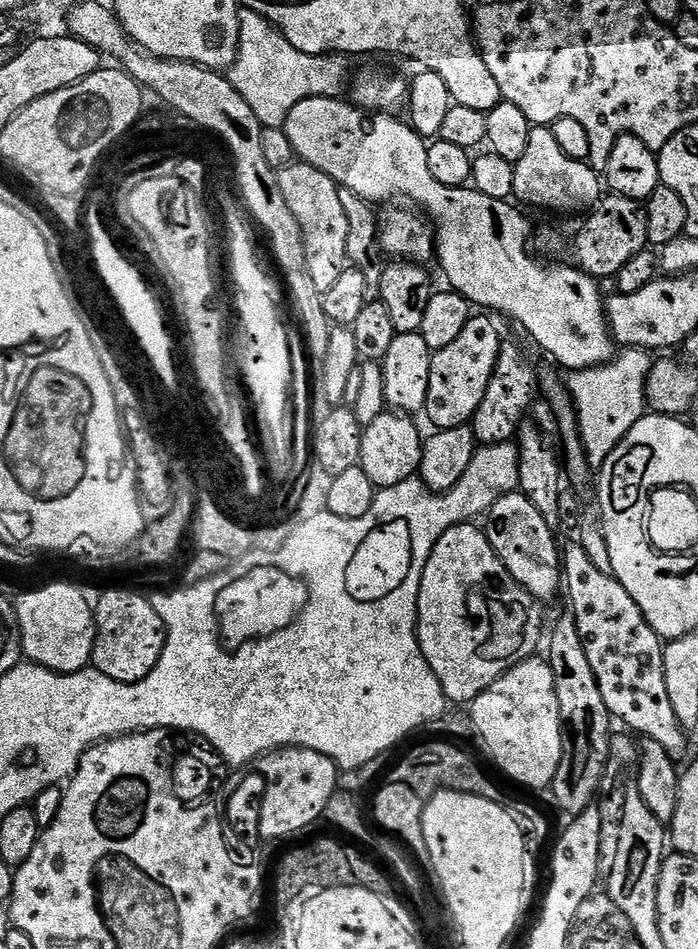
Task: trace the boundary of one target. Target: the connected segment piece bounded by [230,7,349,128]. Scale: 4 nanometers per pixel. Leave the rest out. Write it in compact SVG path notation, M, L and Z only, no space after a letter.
M241 7L240 45L230 69L230 79L238 94L246 98L250 110L254 110L258 122L264 128L283 126L290 110L294 110L294 106L298 106L298 102L306 98L339 97L343 88L345 91L346 81L349 79L347 62L349 63L340 54L311 56L290 46L288 39L277 32L263 16Z

